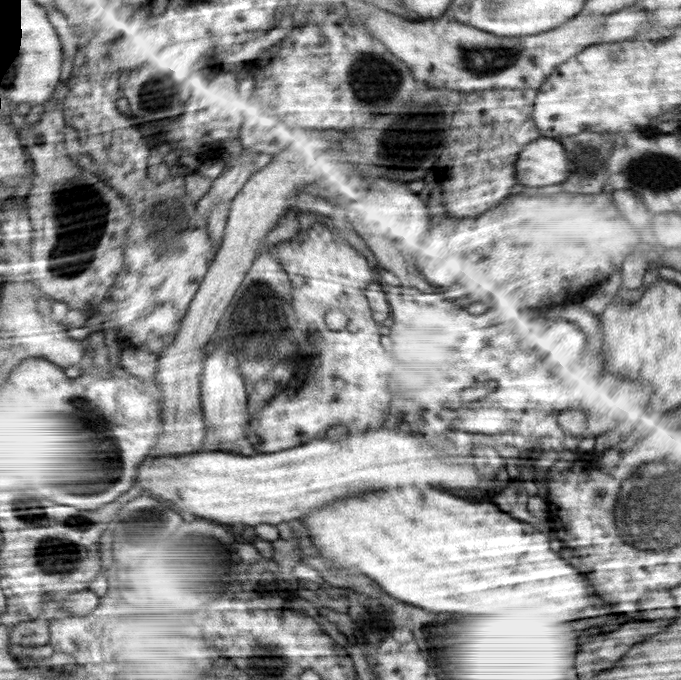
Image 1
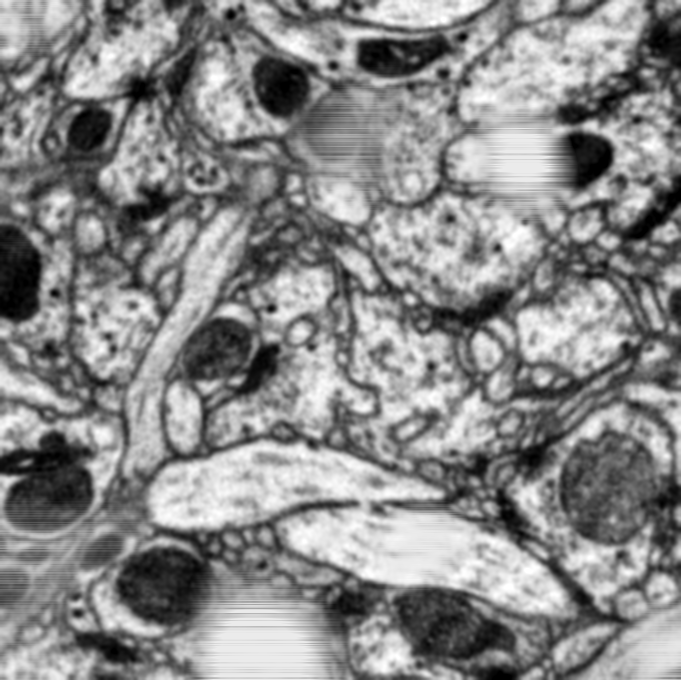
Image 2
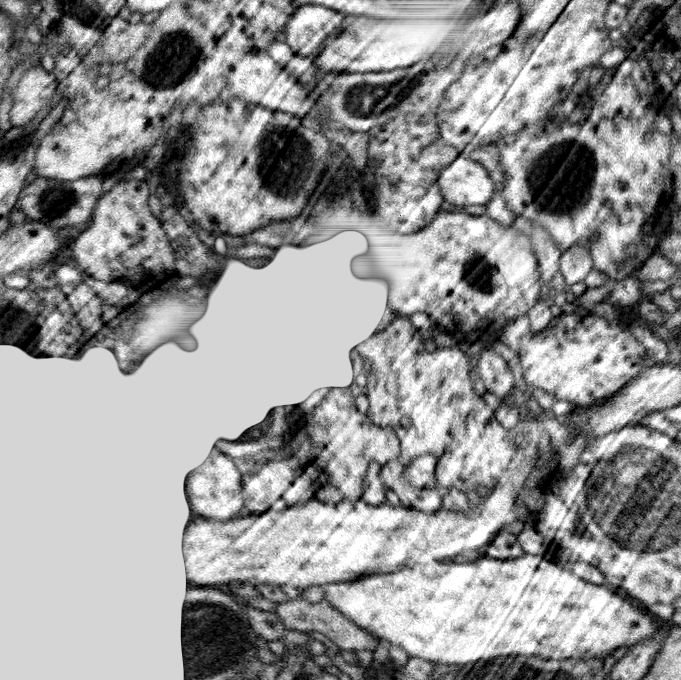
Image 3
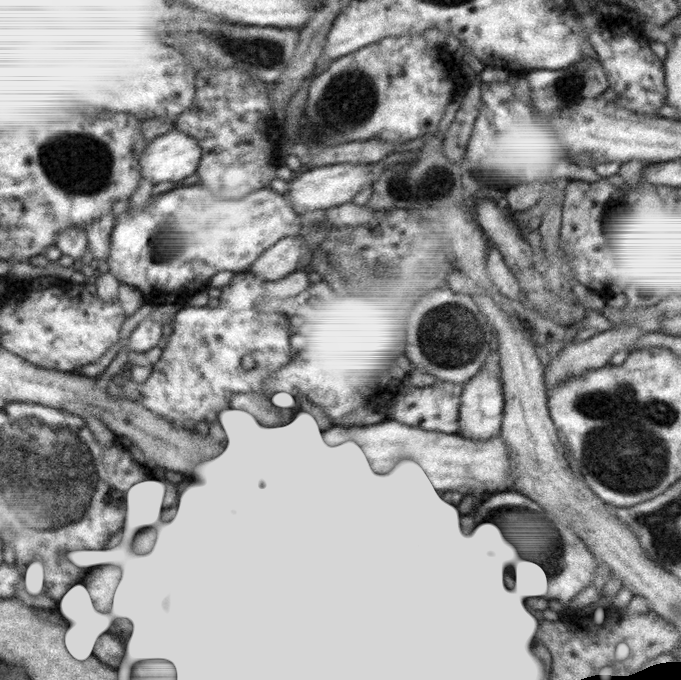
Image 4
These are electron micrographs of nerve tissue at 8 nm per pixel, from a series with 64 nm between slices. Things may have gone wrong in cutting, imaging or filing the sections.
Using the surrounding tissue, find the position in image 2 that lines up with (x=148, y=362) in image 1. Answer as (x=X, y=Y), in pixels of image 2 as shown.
(x=116, y=396)

